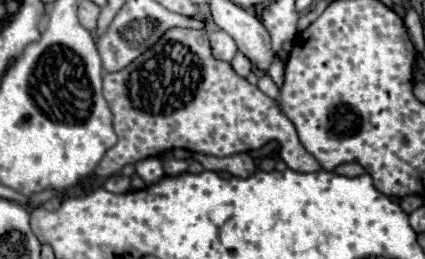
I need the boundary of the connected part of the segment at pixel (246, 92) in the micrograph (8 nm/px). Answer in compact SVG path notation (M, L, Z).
M172 28L154 48L126 68L104 74L104 98L114 114L118 144L104 154L96 168L98 176L108 178L126 164L174 148L222 158L262 148L270 140L280 142L280 158L290 170L320 170L320 164L300 144L294 124L280 112L276 100L238 76L230 64L216 60L204 30Z

